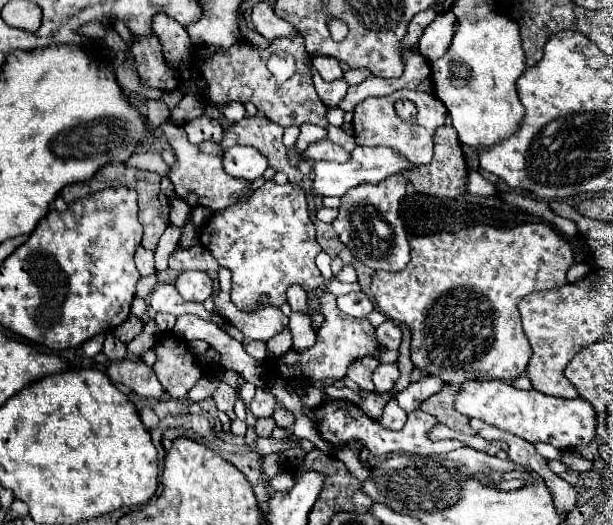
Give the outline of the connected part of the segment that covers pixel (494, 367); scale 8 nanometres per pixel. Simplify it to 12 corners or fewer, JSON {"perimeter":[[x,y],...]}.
{"perimeter":[[551,226],[417,236],[379,312],[445,384],[513,380],[517,310],[567,284]]}

